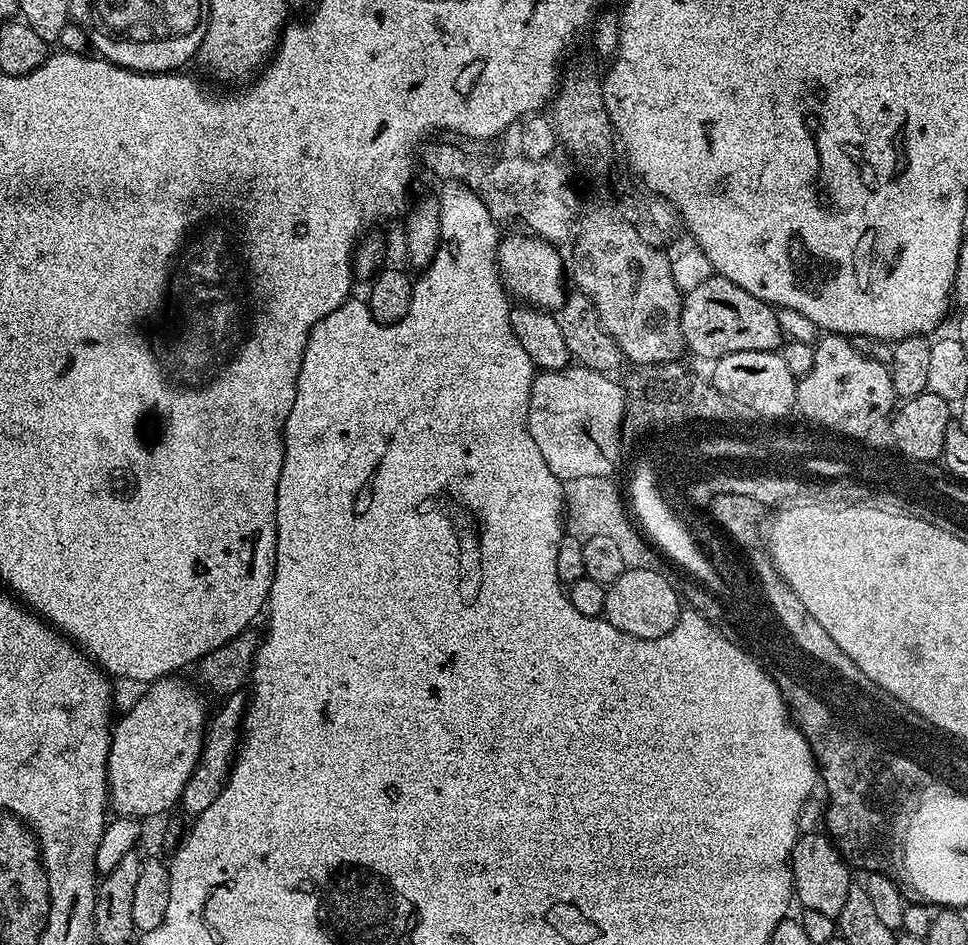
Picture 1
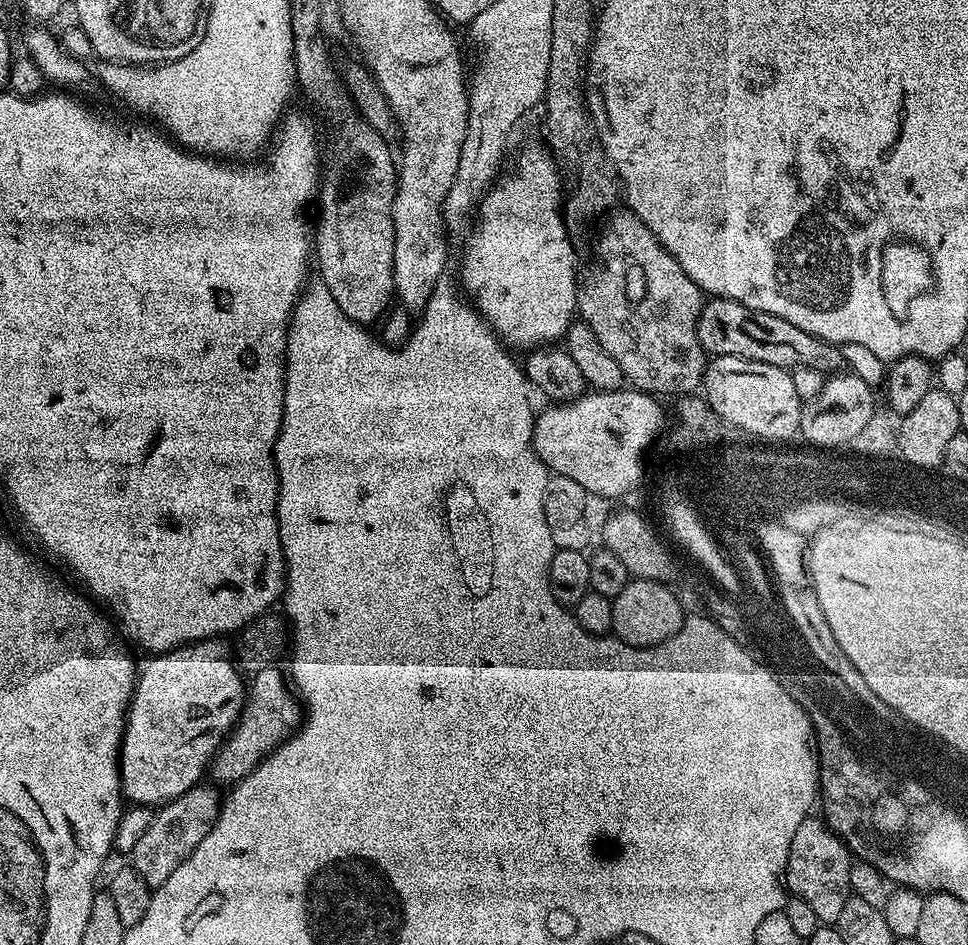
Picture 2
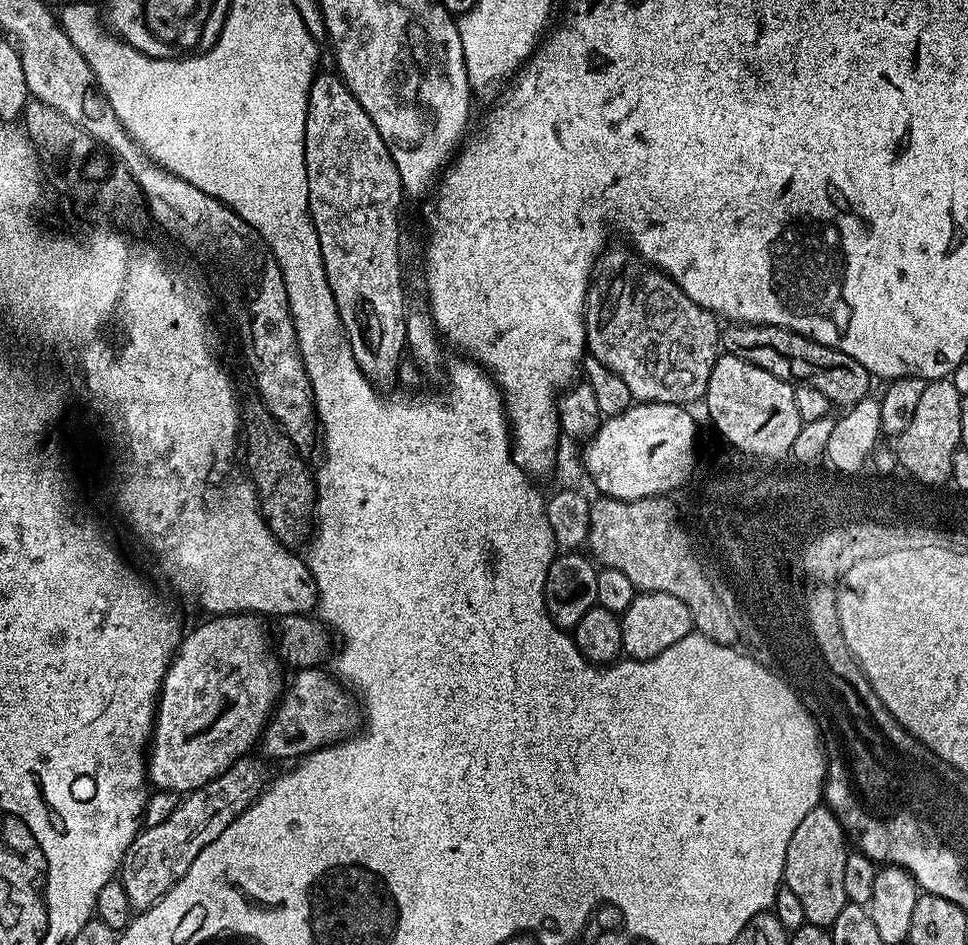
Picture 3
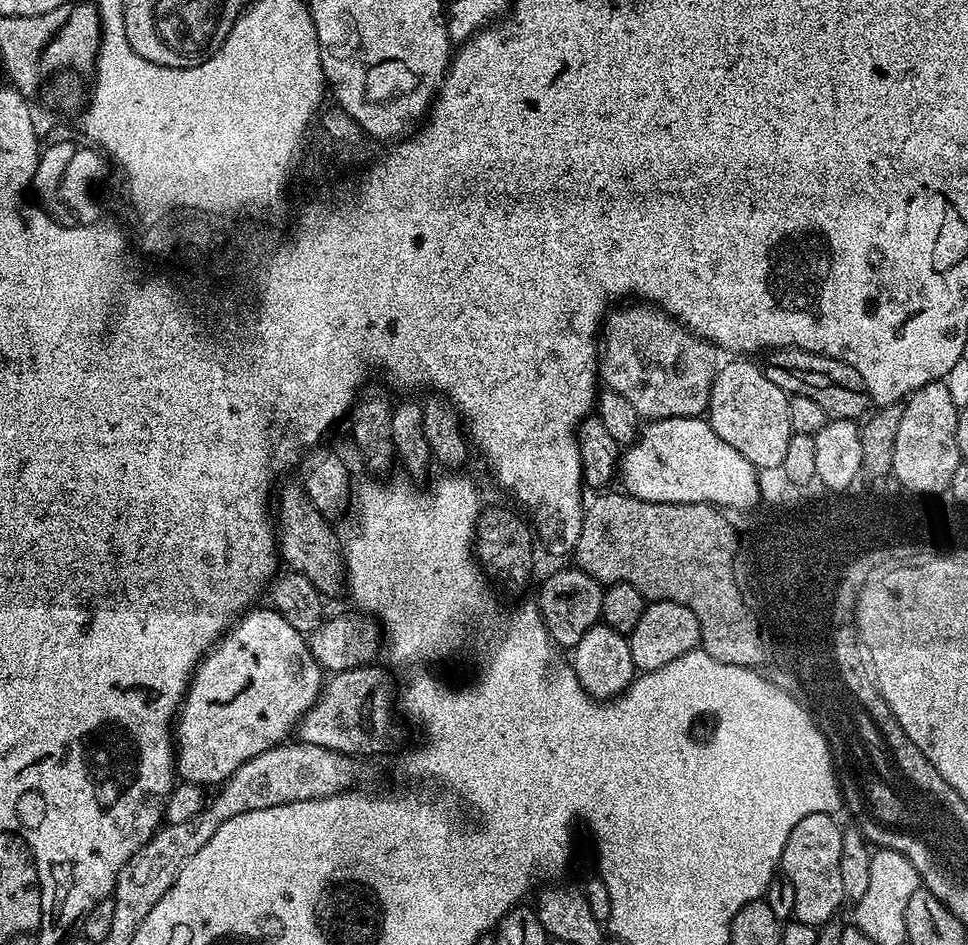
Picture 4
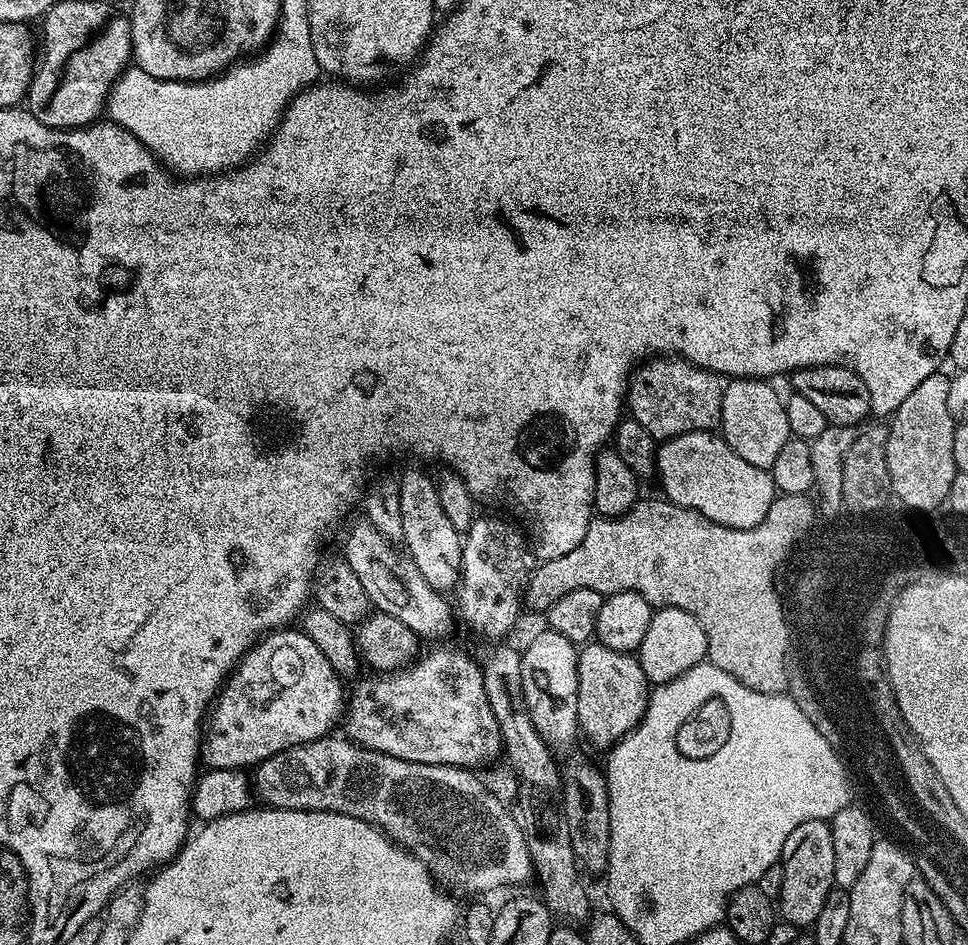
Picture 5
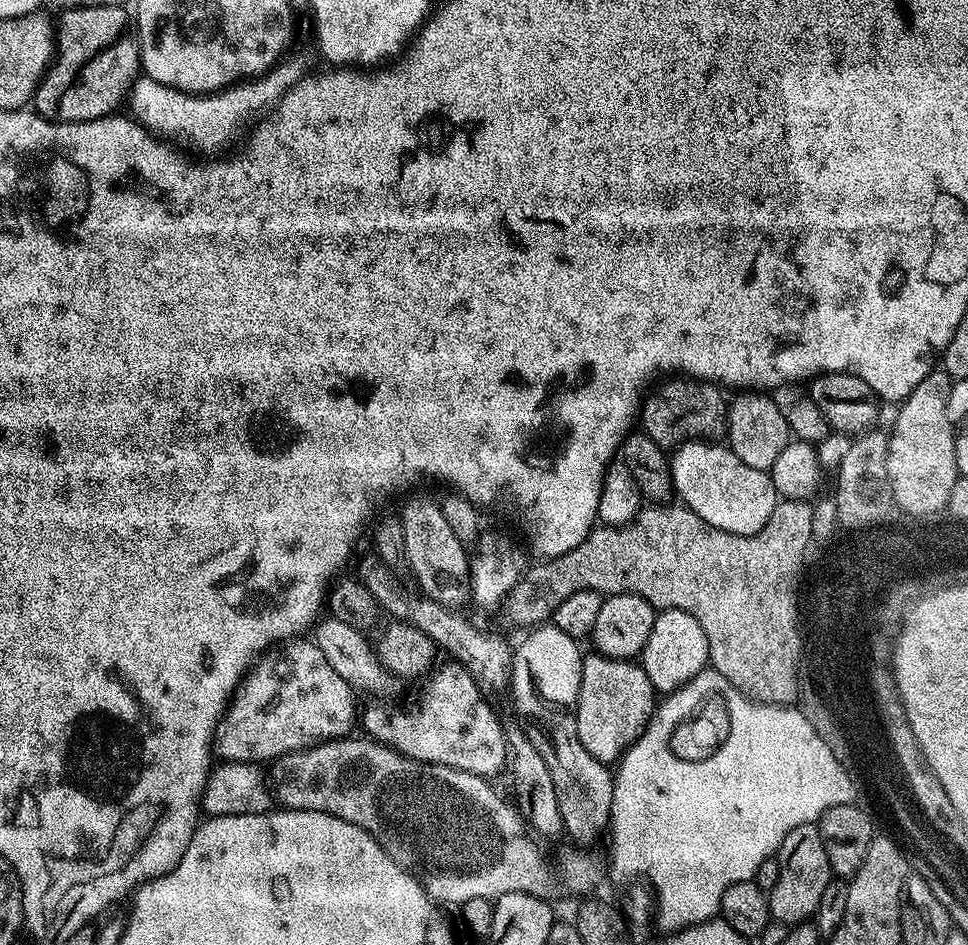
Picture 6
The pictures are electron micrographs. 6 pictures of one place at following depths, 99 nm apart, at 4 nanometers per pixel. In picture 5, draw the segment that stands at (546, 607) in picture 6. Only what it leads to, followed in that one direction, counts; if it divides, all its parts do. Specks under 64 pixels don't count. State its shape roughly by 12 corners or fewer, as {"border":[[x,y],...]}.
{"border":[[667,498],[597,515],[527,607],[637,592],[694,614],[742,686],[789,687],[772,564],[788,544]]}

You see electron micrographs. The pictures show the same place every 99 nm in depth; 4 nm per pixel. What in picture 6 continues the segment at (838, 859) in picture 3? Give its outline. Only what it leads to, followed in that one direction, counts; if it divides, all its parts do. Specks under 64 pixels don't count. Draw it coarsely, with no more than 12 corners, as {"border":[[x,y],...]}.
{"border":[[819,827],[780,844],[771,919],[811,921],[834,878]]}

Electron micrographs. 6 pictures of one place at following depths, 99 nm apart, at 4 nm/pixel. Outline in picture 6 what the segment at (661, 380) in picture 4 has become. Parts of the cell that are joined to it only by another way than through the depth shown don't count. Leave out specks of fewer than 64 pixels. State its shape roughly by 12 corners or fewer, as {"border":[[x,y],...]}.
{"border":[[674,378],[642,406],[642,431],[675,450],[727,433],[719,387]]}

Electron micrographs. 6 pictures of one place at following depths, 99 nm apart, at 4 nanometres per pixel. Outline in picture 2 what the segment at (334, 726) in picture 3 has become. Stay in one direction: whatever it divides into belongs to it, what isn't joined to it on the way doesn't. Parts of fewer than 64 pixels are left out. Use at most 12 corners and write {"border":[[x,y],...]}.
{"border":[[279,667],[251,673],[244,708],[212,757],[217,785],[245,780],[300,727]]}

